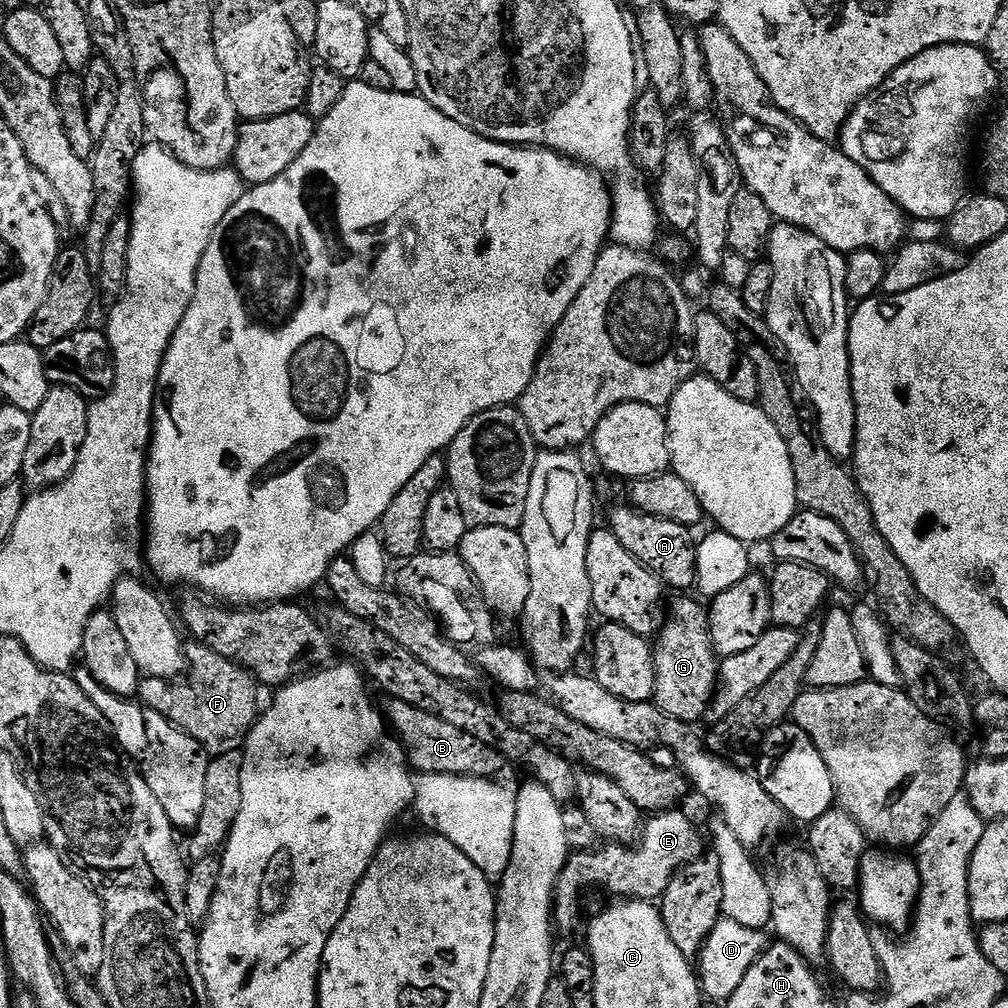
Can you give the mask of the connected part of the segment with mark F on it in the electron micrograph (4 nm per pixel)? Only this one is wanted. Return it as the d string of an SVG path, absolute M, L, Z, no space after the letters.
M195 642L186 648L187 676L188 680L163 680L153 676L141 679L140 703L197 740L209 757L241 751L258 719L256 677L230 658L222 658L222 654L214 654L214 650Z

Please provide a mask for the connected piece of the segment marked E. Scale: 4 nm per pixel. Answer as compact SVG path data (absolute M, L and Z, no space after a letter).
M669 810L649 815L642 831L631 846L605 843L593 851L573 851L556 883L554 924L557 929L572 932L580 924L580 899L591 888L601 888L612 898L659 901L673 876L706 852L706 840L700 837L692 820L681 810Z

